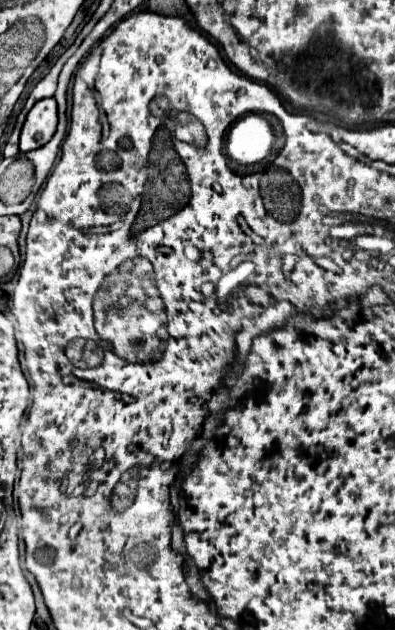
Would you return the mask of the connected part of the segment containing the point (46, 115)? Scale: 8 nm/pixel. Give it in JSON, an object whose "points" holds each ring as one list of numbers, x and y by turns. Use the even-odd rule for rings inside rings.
{"points":[[54,98,38,100,26,116,22,134,20,134,20,152,30,152,44,146,56,130,58,110]]}

